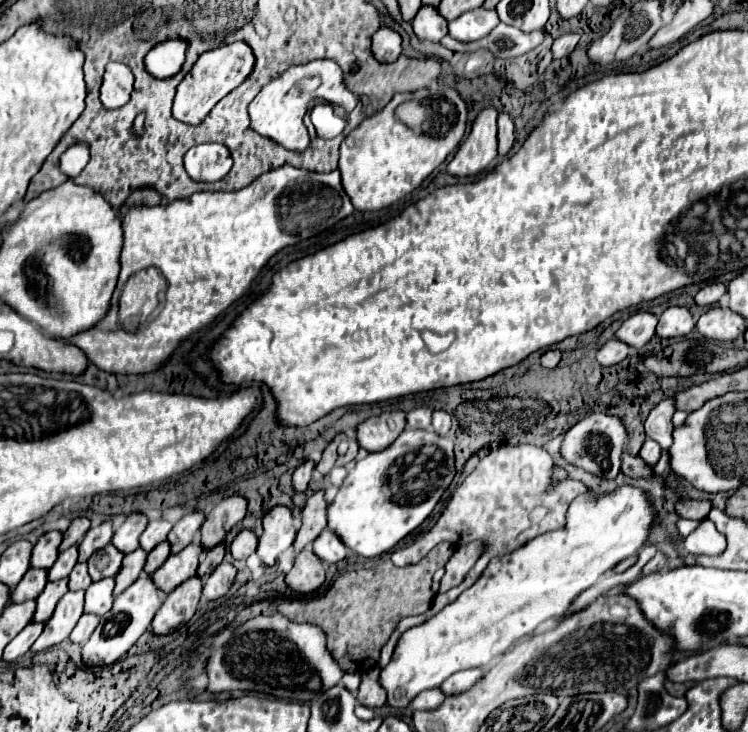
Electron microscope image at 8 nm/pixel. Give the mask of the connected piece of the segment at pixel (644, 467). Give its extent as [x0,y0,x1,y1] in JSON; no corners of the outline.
[622,454,654,478]

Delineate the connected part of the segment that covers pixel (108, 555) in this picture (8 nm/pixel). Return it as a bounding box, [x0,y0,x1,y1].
[88,544,124,582]

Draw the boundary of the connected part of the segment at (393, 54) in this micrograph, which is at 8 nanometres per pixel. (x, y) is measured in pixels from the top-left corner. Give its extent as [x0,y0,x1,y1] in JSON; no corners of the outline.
[372,26,400,62]

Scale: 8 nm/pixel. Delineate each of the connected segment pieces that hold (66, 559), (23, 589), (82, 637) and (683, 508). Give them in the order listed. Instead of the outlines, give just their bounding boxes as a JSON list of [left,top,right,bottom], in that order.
[[48,546,78,580],[10,570,46,602],[70,614,98,644],[678,500,710,520]]

